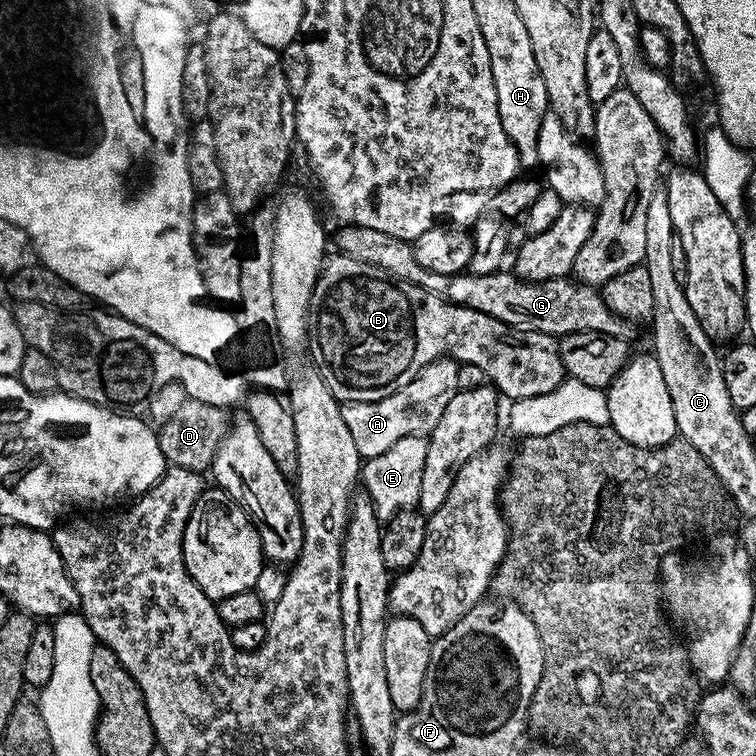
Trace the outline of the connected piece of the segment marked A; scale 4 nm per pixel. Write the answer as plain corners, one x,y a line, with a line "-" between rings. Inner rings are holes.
434,360
413,380
406,382
406,386
386,398
374,402
349,400
341,403
340,413
354,438
354,446
358,446
358,454
362,458
386,454
398,438
431,433
432,428
438,426
438,418
446,414
446,406
450,406
450,398
454,398
458,390
459,369
460,365
455,360

